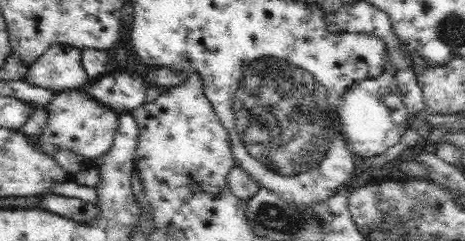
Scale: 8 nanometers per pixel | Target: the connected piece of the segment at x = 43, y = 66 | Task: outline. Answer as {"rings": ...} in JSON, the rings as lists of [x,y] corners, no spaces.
{"rings":[[[54,44],[28,66],[24,80],[58,93],[85,88],[89,76],[82,66],[82,49]]]}

